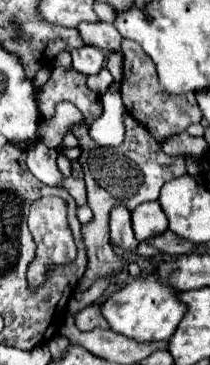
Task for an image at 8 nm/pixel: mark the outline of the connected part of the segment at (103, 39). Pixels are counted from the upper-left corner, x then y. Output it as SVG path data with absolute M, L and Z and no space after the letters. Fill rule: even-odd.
M82 22L82 26L78 26L78 32L82 34L82 42L96 46L104 52L114 52L120 48L120 40L122 36L118 34L118 30L110 24L110 22Z

